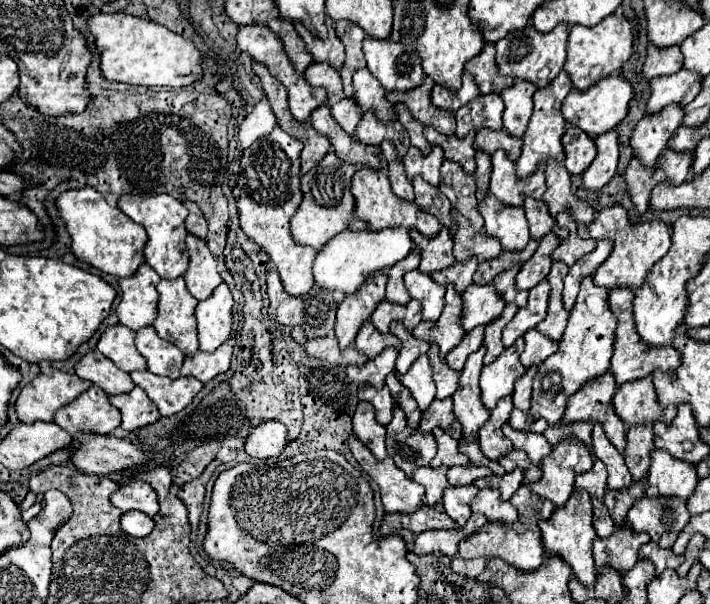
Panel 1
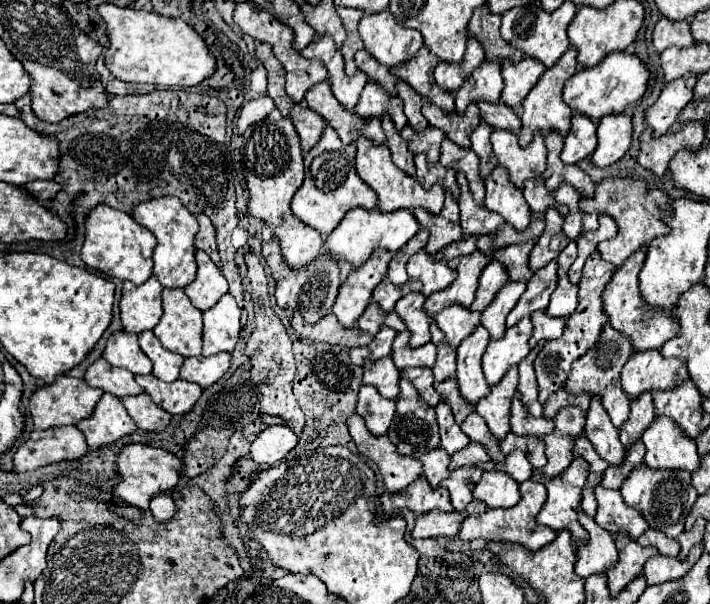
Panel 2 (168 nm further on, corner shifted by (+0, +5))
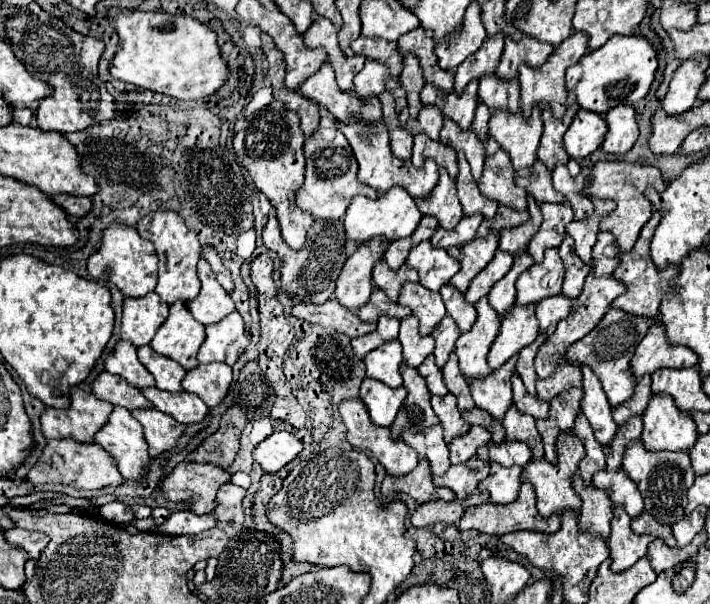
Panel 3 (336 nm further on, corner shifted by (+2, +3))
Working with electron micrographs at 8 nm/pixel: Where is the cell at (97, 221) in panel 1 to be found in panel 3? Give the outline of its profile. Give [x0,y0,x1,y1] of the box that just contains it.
[87,222,157,298]

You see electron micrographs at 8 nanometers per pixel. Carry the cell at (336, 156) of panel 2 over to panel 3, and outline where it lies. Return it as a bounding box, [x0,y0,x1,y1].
[297,116,377,220]

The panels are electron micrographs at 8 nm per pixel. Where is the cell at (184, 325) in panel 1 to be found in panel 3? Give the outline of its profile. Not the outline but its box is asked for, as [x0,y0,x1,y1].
[151,302,205,370]

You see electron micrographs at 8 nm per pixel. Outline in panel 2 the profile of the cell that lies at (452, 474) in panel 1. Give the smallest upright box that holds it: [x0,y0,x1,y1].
[449,442,491,470]

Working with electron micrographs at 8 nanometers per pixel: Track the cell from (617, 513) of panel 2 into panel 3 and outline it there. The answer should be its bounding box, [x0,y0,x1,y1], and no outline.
[593,470,643,518]

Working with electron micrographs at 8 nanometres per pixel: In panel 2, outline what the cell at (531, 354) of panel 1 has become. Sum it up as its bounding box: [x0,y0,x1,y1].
[531,310,565,348]

